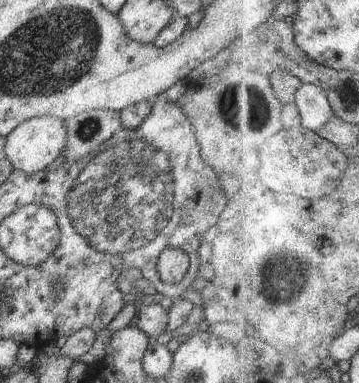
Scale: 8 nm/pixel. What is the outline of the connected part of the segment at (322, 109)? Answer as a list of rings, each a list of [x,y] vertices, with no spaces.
[[[303,84],[296,101],[301,111],[301,125],[319,133],[335,116],[334,107],[322,85]]]

